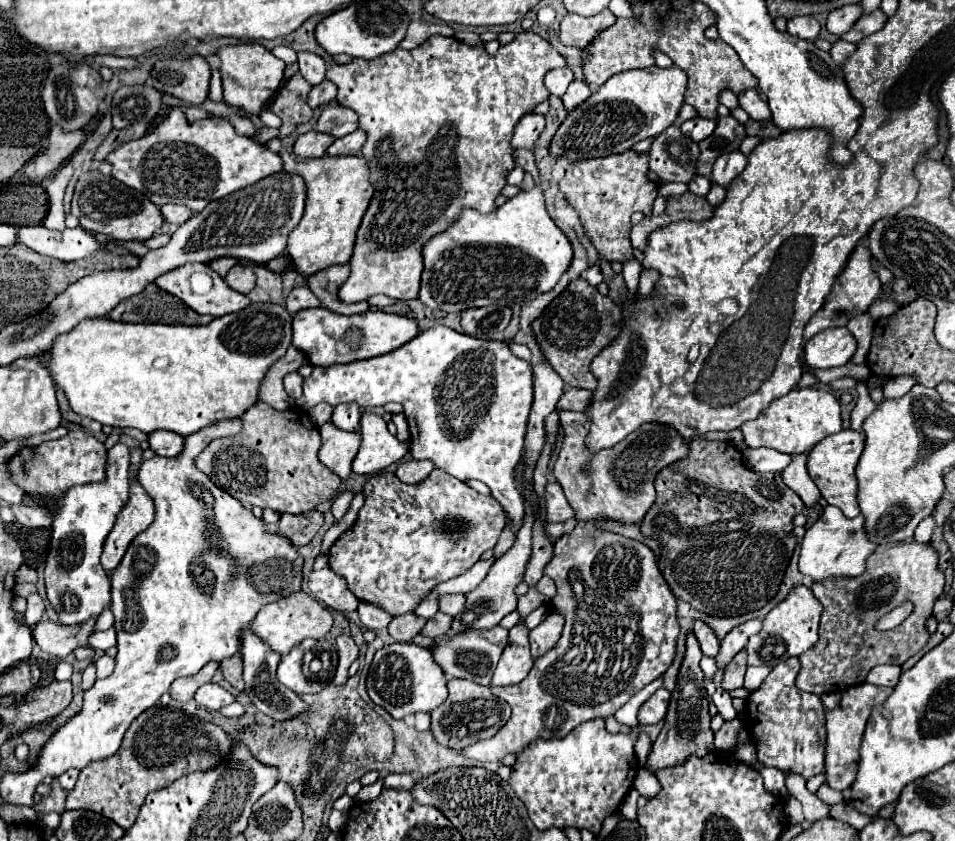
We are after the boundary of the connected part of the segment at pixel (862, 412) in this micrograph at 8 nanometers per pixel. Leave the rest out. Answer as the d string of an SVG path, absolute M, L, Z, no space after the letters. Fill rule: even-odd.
M857 380L856 383L859 400L857 400L857 406L855 406L855 408L853 408L853 412L851 412L851 426L849 426L849 428L851 428L851 430L855 430L855 432L861 432L861 424L863 424L865 416L875 408L875 404L873 404L873 400L869 398L866 383L861 380Z

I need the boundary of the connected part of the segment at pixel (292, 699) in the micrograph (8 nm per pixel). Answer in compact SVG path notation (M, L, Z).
M245 630L241 636L241 660L243 660L243 682L245 682L245 694L249 696L249 700L269 718L273 718L275 722L285 722L291 720L295 716L301 716L305 712L309 712L309 704L305 704L301 700L299 694L287 690L279 680L277 680L277 666L281 656L277 652L273 652L271 648L267 648L267 644L253 636L251 630Z

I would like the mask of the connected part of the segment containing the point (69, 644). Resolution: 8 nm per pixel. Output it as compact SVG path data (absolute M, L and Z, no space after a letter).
M47 620L33 628L33 638L43 652L65 658L77 646L87 646L87 638L93 634L93 624L95 620L89 620L81 626L63 626Z

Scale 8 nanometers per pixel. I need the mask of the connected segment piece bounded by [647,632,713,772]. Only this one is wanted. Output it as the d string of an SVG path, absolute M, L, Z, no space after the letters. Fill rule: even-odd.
M689 632L685 636L685 658L681 662L679 668L679 678L677 678L677 686L671 694L671 702L669 702L669 710L665 716L665 726L659 732L657 740L651 746L651 754L647 758L647 768L651 772L655 772L657 768L667 768L673 764L681 764L681 760L689 758L689 756L705 756L707 752L713 750L713 732L709 728L709 710L707 710L707 692L703 686L703 670L699 668L699 660L701 660L701 648L697 638L693 636L693 632Z

